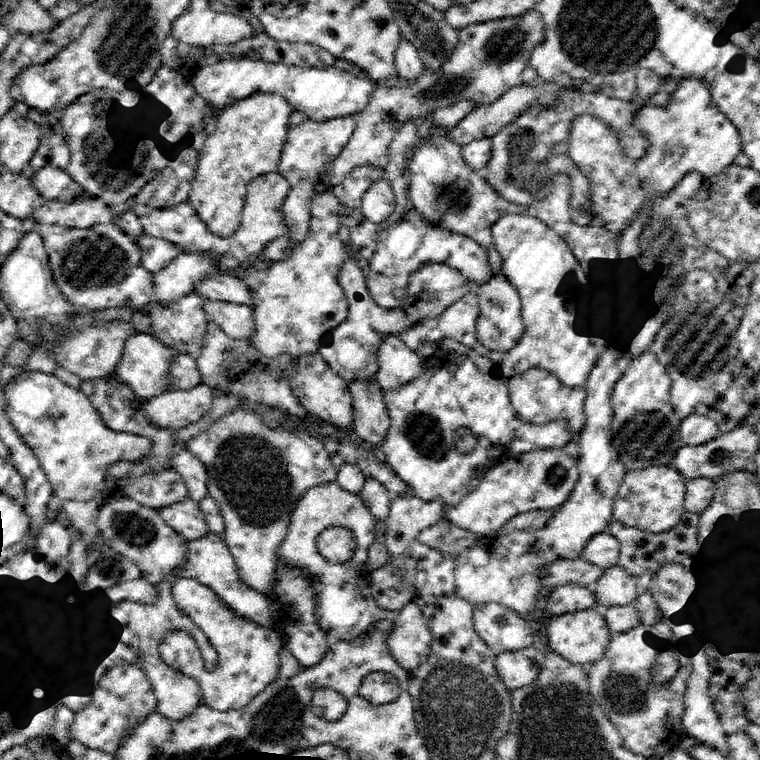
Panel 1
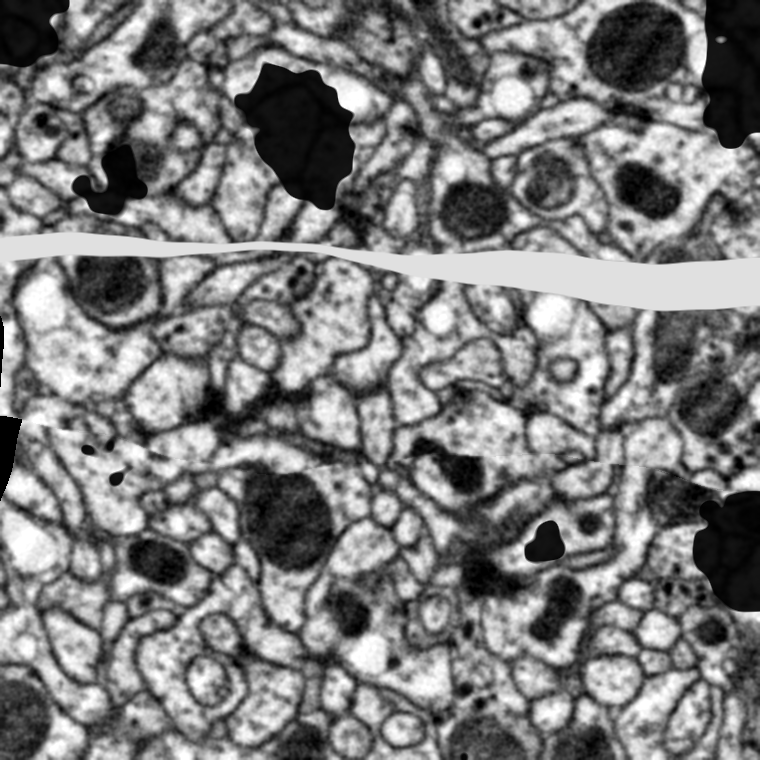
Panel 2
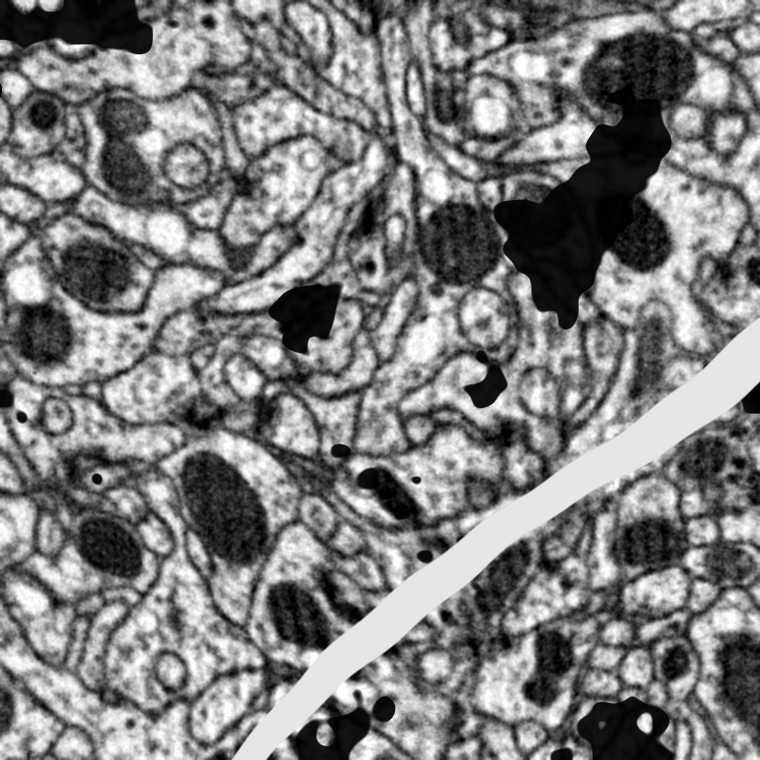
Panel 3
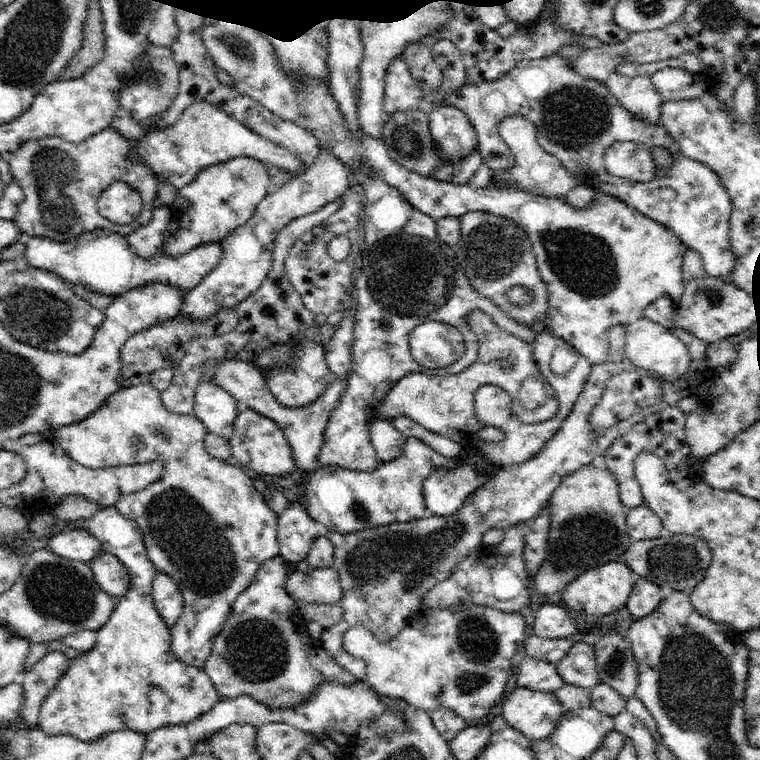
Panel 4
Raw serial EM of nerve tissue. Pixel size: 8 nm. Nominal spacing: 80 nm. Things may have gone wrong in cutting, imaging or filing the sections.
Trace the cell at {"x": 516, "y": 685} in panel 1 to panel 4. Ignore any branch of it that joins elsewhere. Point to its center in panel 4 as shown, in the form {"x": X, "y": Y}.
{"x": 472, "y": 742}

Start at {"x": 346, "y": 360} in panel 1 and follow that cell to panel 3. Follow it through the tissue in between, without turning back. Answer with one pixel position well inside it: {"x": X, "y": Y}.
{"x": 357, "y": 376}

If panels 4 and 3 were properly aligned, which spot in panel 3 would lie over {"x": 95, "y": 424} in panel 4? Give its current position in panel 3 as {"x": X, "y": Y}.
{"x": 136, "y": 382}

